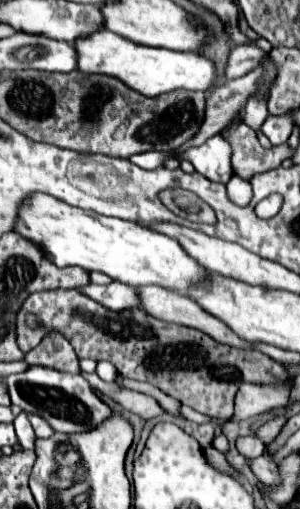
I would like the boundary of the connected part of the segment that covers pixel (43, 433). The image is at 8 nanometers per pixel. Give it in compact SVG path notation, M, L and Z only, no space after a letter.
M28 414L28 420L30 420L30 424L32 424L34 432L36 432L36 438L50 438L50 436L54 434L52 426L50 426L46 420L42 420L42 416Z

